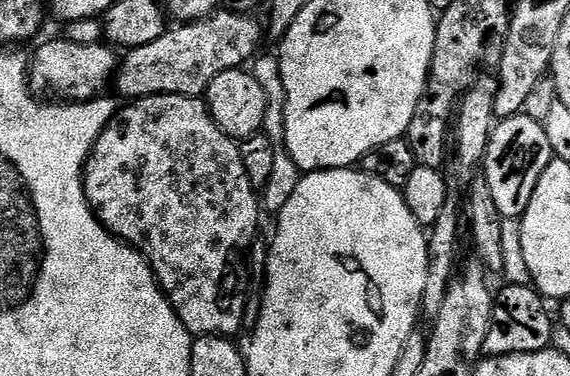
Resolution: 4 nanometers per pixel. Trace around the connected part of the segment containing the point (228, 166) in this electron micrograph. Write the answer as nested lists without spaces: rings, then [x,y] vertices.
[[[162,94],[125,103],[88,156],[84,193],[105,228],[145,256],[164,296],[193,337],[235,337],[249,311],[244,255],[256,240],[262,204],[242,166],[240,144],[216,124],[203,99]]]

